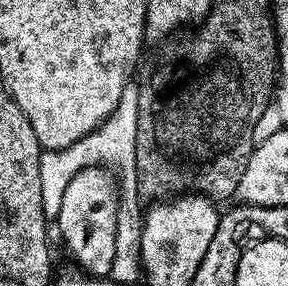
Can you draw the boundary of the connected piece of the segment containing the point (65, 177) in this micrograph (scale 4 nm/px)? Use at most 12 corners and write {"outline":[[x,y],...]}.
{"outline":[[136,117],[41,160],[43,208],[56,219],[67,184],[88,166],[121,170],[118,221],[137,210]]}

